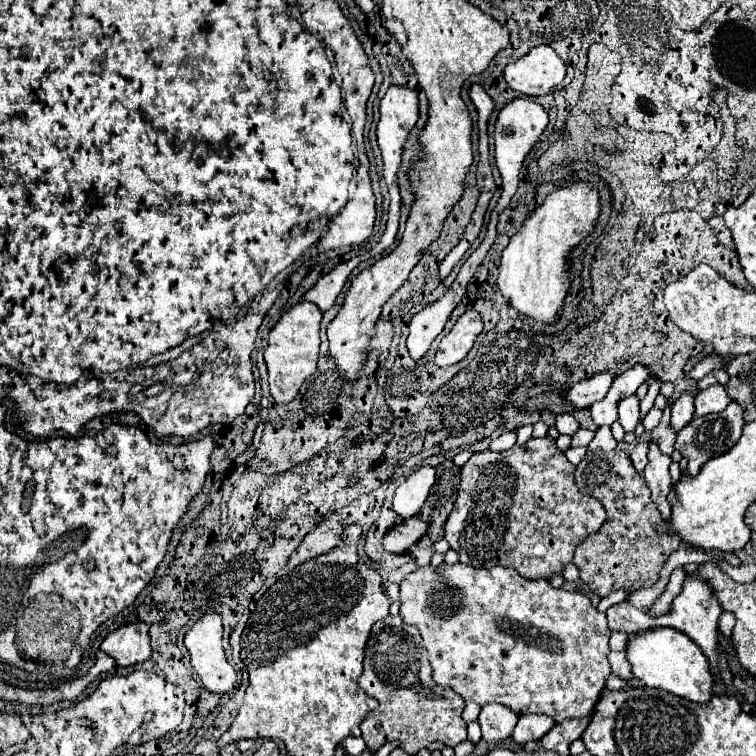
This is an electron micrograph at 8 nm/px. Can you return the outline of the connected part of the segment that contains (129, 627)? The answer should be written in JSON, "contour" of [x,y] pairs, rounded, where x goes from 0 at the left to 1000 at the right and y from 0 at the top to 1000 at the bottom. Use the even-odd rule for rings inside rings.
{"contour":[[[168,824],[152,835],[147,835],[136,851],[134,858],[152,872],[155,880],[171,882],[189,877],[200,869],[200,853],[197,853],[197,827],[194,824]]]}

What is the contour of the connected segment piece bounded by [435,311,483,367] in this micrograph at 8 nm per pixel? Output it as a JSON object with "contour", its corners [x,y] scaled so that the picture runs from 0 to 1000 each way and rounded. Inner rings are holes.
{"contour":[[[615,411],[599,435],[583,448],[578,467],[575,467],[575,483],[578,485],[597,485],[607,480],[626,459],[628,446],[639,438],[639,422],[631,411]]]}

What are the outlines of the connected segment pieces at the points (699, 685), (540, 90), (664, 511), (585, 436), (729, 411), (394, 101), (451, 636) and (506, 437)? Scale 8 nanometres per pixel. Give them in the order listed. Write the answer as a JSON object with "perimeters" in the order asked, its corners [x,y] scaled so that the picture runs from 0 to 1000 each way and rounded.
{"perimeters":[[[[869,829],[840,840],[829,848],[829,874],[835,877],[837,896],[843,896],[853,909],[877,911],[896,922],[935,930],[940,925],[943,893],[938,890],[938,877],[930,861],[914,848],[903,835],[890,829]]],[[[713,60],[668,89],[668,107],[689,126],[713,128],[747,104],[747,91],[747,81],[726,60]]],[[[861,586],[858,594],[858,612],[851,623],[851,631],[856,636],[856,644],[861,647],[861,660],[869,668],[869,673],[874,676],[874,681],[880,687],[885,687],[888,681],[888,668],[882,663],[882,655],[888,649],[888,631],[885,631],[885,612],[888,604],[877,602],[872,597],[872,591],[866,586]]],[[[766,567],[761,575],[758,575],[758,583],[755,583],[755,591],[776,591],[784,581],[784,570],[779,567]]],[[[967,530],[964,538],[954,546],[940,546],[933,552],[919,552],[914,560],[909,560],[893,581],[893,594],[911,607],[911,626],[922,628],[927,615],[943,604],[951,604],[954,599],[962,599],[980,578],[980,567],[983,567],[985,557],[983,557],[983,541],[978,533]]],[[[525,112],[515,115],[509,128],[504,131],[501,149],[504,149],[504,155],[501,155],[501,163],[499,163],[499,189],[501,189],[504,208],[507,208],[507,234],[512,239],[517,266],[525,269],[525,266],[530,266],[530,258],[528,258],[528,250],[525,250],[525,226],[528,226],[528,218],[530,218],[533,192],[536,192],[541,173],[549,168],[549,163],[554,157],[552,123],[544,120],[544,118],[536,118],[536,115],[525,115]]],[[[612,745],[554,750],[528,776],[530,816],[554,829],[578,906],[599,911],[615,927],[665,930],[684,946],[718,943],[737,956],[784,940],[808,890],[803,874],[808,835],[800,811],[792,811],[771,784],[734,779],[721,766],[694,766],[681,753],[631,753]]],[[[665,570],[657,581],[649,583],[647,594],[649,597],[671,597],[671,594],[676,594],[681,589],[681,583],[684,583],[684,573],[681,570]]]]}

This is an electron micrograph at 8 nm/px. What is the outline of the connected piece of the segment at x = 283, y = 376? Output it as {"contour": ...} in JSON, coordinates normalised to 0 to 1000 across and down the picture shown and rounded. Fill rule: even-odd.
{"contour":[[[398,398],[388,403],[374,419],[366,425],[366,430],[356,440],[356,459],[351,462],[351,480],[356,488],[356,515],[358,525],[366,533],[385,533],[390,522],[396,520],[398,509],[409,496],[419,488],[419,472],[422,472],[422,427],[425,427],[425,411]]]}

